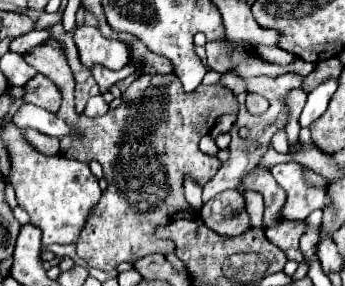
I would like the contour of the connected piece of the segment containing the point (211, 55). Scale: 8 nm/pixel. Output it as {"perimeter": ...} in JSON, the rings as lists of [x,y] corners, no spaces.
{"perimeter":[[[228,38],[206,42],[208,66],[210,66],[210,70],[222,72],[222,74],[234,72],[234,74],[242,76],[244,80],[248,80],[252,76],[282,76],[288,72],[308,76],[314,70],[314,64],[304,62],[300,58],[296,58],[288,66],[266,62],[254,54],[254,46],[256,44],[232,42]]]}

